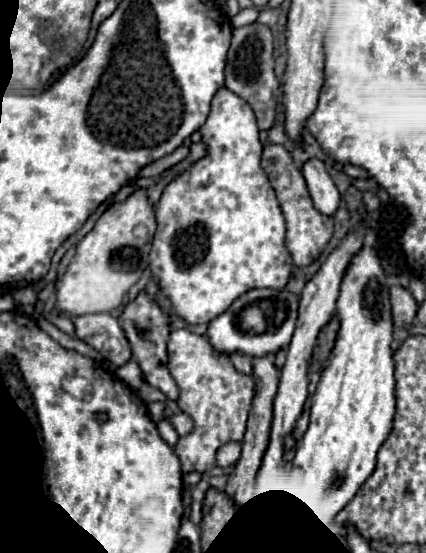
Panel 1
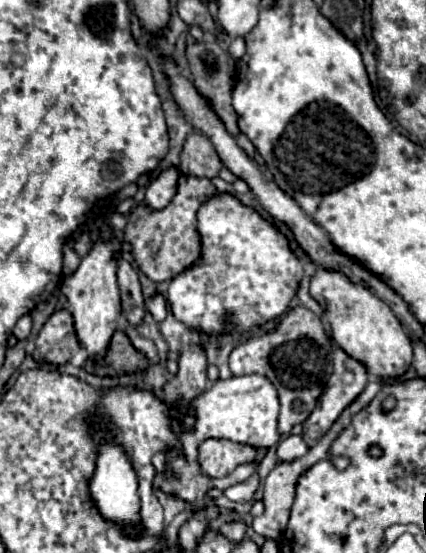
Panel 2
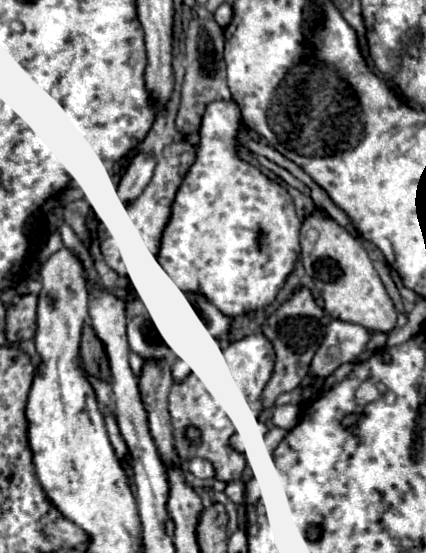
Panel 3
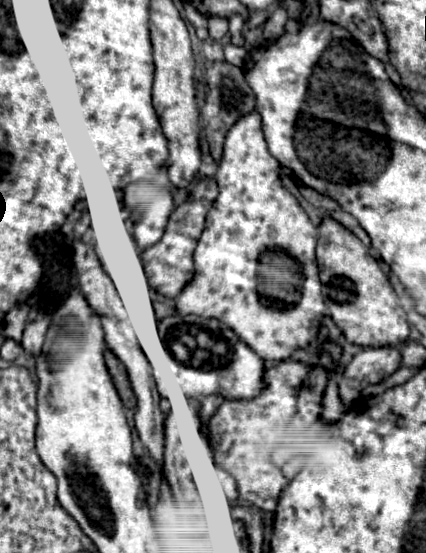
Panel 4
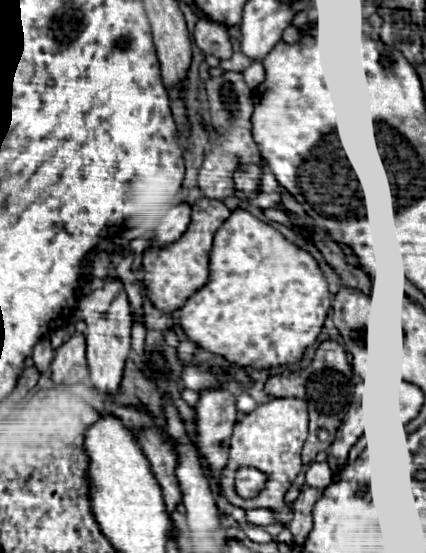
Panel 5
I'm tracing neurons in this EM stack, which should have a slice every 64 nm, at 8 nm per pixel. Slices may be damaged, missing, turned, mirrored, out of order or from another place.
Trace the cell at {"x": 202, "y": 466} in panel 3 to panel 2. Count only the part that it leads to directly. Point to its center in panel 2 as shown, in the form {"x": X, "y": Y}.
{"x": 245, "y": 492}

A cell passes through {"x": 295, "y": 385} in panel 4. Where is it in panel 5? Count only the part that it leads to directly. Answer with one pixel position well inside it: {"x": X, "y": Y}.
{"x": 273, "y": 438}

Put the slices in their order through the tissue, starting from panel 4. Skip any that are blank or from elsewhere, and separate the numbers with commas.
4, 1, 3, 5, 2

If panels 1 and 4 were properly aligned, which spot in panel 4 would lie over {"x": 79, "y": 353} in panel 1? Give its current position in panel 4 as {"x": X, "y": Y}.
{"x": 388, "y": 390}

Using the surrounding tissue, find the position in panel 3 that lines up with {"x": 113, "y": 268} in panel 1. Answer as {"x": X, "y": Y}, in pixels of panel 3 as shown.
{"x": 335, "y": 275}

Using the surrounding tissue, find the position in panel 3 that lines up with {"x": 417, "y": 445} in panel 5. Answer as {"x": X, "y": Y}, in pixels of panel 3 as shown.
{"x": 361, "y": 384}

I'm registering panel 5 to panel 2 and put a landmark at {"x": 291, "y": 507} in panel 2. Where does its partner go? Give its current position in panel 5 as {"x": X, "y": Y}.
{"x": 315, "y": 534}

